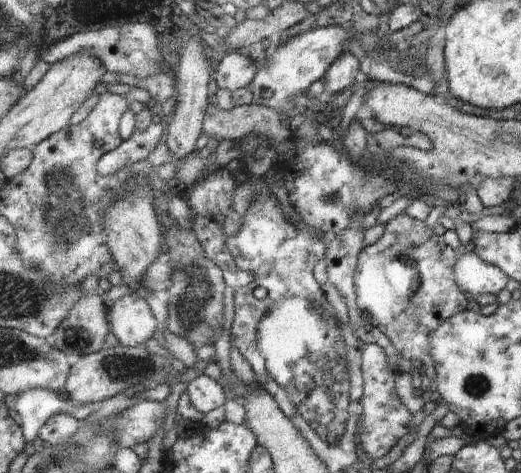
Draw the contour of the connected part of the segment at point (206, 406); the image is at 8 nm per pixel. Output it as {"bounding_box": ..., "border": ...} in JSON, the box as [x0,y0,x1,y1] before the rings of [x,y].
{"bounding_box":[187,375,228,415],"border":[[[203,375],[187,383],[187,393],[191,404],[203,415],[223,408],[228,400],[223,387],[215,379]]]}

